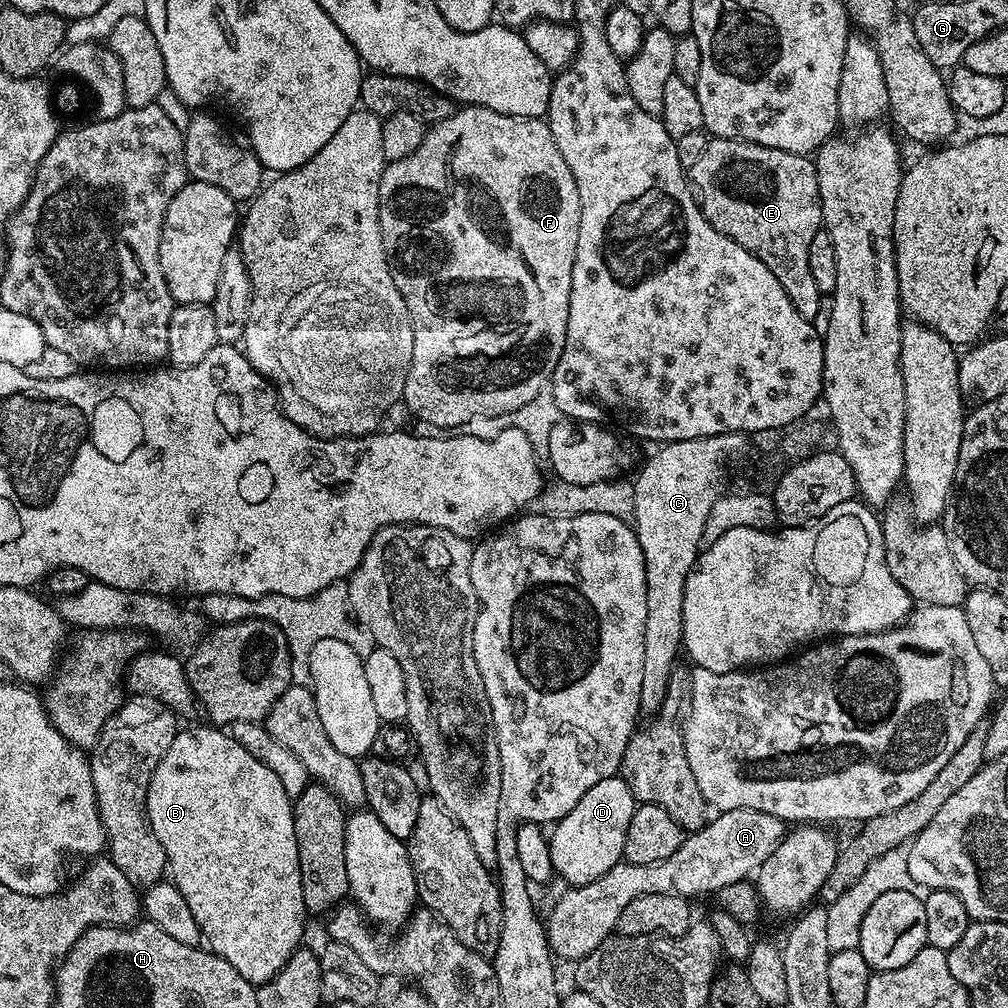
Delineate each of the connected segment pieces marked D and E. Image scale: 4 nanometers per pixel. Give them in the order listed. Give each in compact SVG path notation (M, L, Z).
M619 776L595 783L575 804L574 810L555 823L548 843L553 871L560 874L571 887L596 881L621 863L626 830L636 809L636 801L628 784Z
M712 138L706 150L702 150L702 158L698 158L690 170L690 183L704 217L722 234L731 236L738 246L761 260L766 270L782 282L782 290L786 290L790 302L794 302L794 310L798 310L802 318L813 320L820 309L822 294L810 274L810 242L814 234L822 231L824 218L820 209L815 163L799 152L767 148L761 144L751 144L748 140Z

